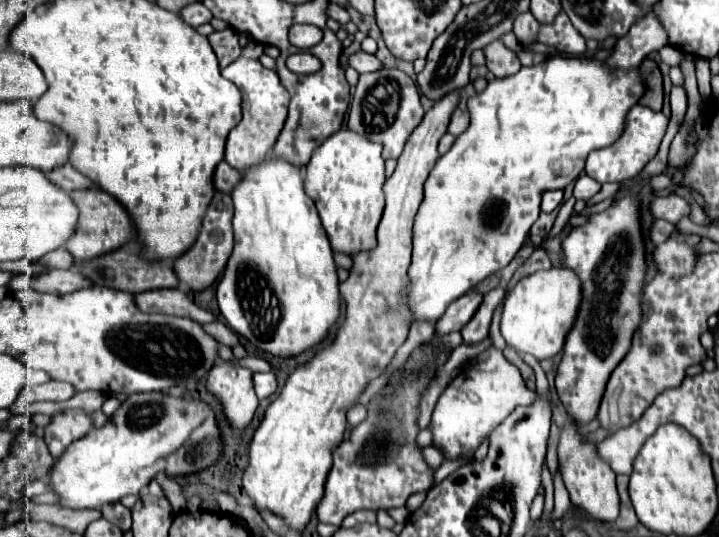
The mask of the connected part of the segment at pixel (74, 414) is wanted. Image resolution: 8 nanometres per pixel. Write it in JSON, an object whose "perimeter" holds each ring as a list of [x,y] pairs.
{"perimeter":[[[66,411],[52,417],[52,423],[46,427],[44,441],[54,457],[60,457],[64,449],[88,433],[92,427],[90,415],[84,411]]]}

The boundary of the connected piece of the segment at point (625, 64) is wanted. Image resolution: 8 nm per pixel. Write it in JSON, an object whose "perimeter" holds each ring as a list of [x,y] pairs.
{"perimeter":[[[648,9],[648,15],[634,23],[622,39],[616,43],[616,51],[606,59],[606,63],[614,69],[636,69],[642,59],[668,45],[668,35],[664,35],[664,27],[660,27],[660,19],[656,19],[654,9]]]}

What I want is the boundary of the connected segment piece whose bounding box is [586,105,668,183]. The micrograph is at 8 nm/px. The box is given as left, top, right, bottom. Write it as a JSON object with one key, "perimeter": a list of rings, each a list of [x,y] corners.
{"perimeter":[[[634,105],[628,113],[628,125],[624,129],[624,135],[610,147],[592,151],[588,155],[586,175],[596,179],[598,183],[614,183],[614,181],[620,183],[624,179],[636,177],[644,169],[644,165],[658,153],[658,147],[666,129],[668,129],[668,119],[662,113],[656,113],[642,105]]]}

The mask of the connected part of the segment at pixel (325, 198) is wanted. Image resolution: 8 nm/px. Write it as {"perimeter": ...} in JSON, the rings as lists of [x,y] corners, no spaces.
{"perimeter":[[[340,129],[314,151],[310,163],[306,165],[306,177],[304,177],[306,195],[316,203],[316,209],[328,233],[332,251],[336,253],[344,253],[352,257],[356,251],[370,251],[372,247],[376,247],[376,227],[384,211],[384,191],[382,191],[384,159],[380,153],[382,153],[382,147],[378,143],[372,143],[350,129]]]}

